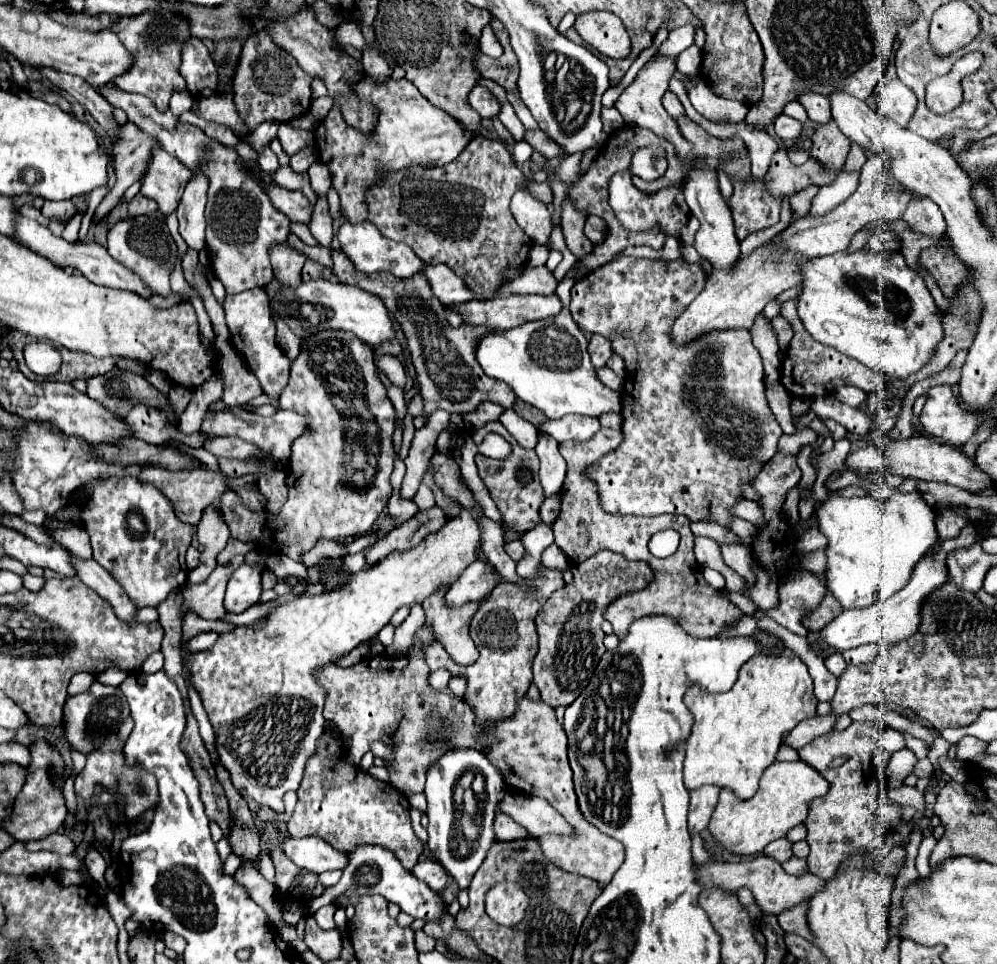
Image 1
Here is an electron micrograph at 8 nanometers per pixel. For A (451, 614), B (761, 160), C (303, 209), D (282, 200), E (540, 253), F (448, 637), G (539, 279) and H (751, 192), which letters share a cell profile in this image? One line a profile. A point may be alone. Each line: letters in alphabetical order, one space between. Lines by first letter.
A F
B
C D
E
G
H

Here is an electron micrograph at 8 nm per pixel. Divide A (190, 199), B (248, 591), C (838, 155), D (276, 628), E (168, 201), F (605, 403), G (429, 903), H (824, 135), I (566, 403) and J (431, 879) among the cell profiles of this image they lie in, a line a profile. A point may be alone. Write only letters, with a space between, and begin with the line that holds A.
A
B
C H
D
E
F I
G
J

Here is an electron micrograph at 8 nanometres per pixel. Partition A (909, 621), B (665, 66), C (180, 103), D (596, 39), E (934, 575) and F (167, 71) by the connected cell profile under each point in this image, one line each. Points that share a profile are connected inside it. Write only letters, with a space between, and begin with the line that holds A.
A E
B
C
D
F

